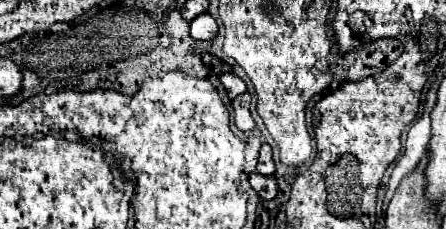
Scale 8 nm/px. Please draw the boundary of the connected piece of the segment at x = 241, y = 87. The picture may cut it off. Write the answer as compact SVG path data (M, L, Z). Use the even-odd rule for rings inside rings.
M232 72L222 74L222 76L220 76L220 82L224 84L224 88L226 88L226 92L228 92L230 98L236 98L238 94L246 92L246 84L244 84L236 74L232 74Z

